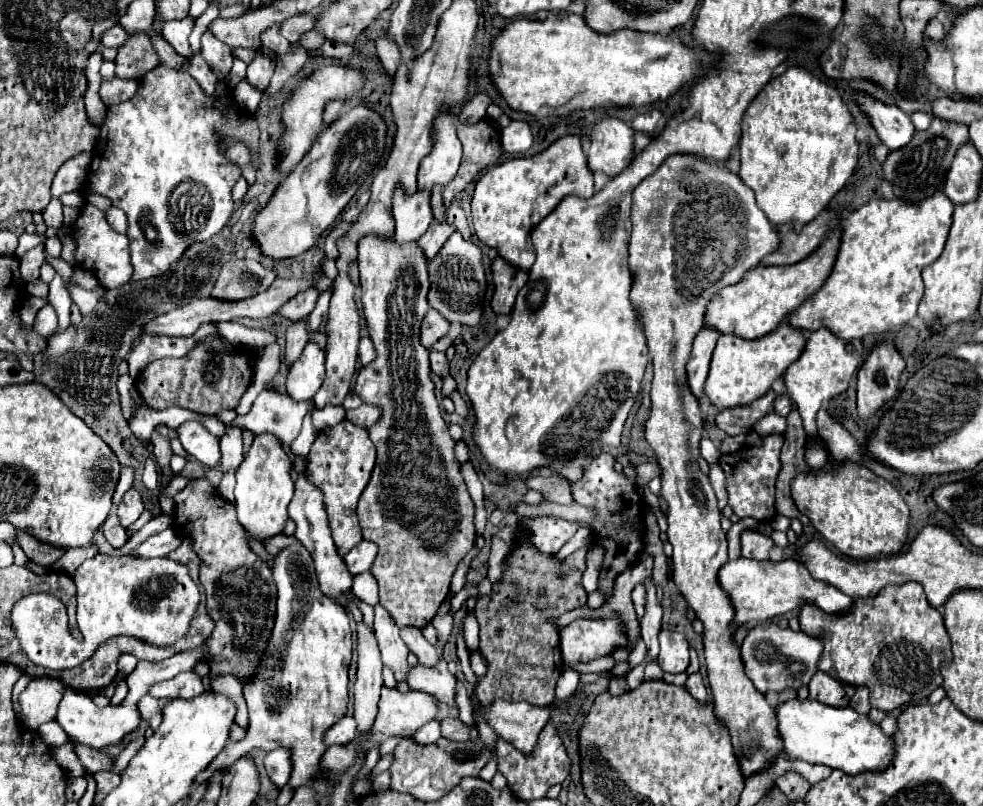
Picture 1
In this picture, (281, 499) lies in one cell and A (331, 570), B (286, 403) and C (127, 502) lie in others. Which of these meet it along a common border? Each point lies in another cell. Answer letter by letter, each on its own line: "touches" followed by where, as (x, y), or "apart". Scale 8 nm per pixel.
A: touches (290, 500)
B: touches (271, 436)
C: apart

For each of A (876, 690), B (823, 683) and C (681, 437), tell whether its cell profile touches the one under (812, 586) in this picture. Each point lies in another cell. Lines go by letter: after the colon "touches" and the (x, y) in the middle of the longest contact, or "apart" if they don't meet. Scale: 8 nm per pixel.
A: touches (825, 611)
B: apart
C: touches (727, 593)

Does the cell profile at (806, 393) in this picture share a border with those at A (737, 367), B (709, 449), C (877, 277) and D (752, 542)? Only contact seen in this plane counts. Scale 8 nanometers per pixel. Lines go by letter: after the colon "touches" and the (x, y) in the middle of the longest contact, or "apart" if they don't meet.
A: touches (798, 355)
B: apart
C: touches (834, 335)
D: apart

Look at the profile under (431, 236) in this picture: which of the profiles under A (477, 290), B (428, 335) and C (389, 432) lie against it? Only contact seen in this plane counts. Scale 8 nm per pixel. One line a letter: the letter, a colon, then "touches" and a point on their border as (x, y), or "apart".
A: touches (443, 245)
B: apart
C: touches (422, 250)

